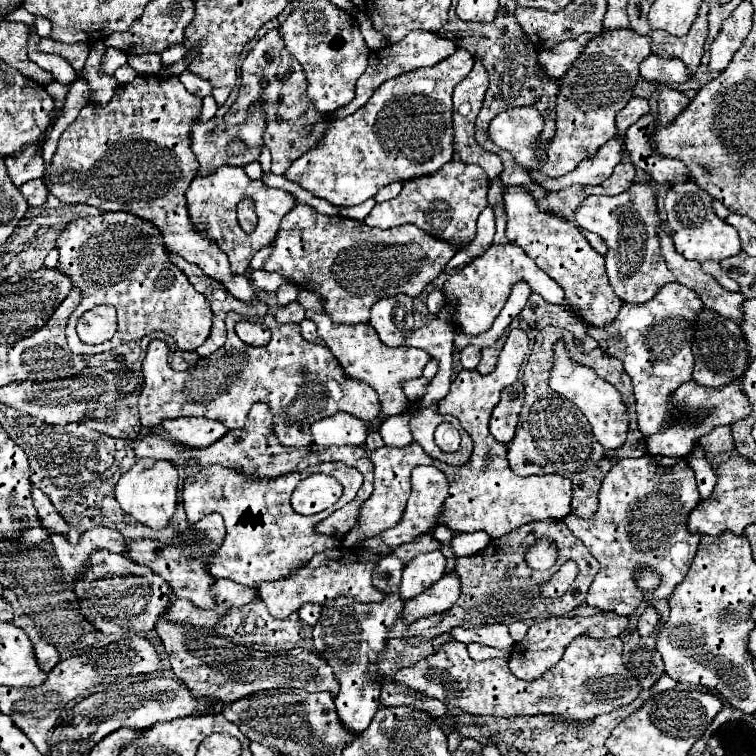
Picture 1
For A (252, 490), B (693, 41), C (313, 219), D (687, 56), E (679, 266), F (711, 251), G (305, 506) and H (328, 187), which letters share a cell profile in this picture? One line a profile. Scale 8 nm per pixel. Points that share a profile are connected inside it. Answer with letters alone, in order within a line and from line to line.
A
B D
C
E
F
G
H

